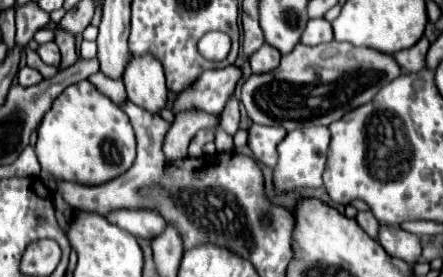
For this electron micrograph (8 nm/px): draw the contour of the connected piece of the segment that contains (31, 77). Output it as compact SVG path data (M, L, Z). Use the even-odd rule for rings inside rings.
M24 66L24 68L20 68L20 72L18 72L18 84L20 84L20 86L34 86L34 84L38 84L40 80L42 80L42 76L40 76L40 72L34 70L34 68Z

